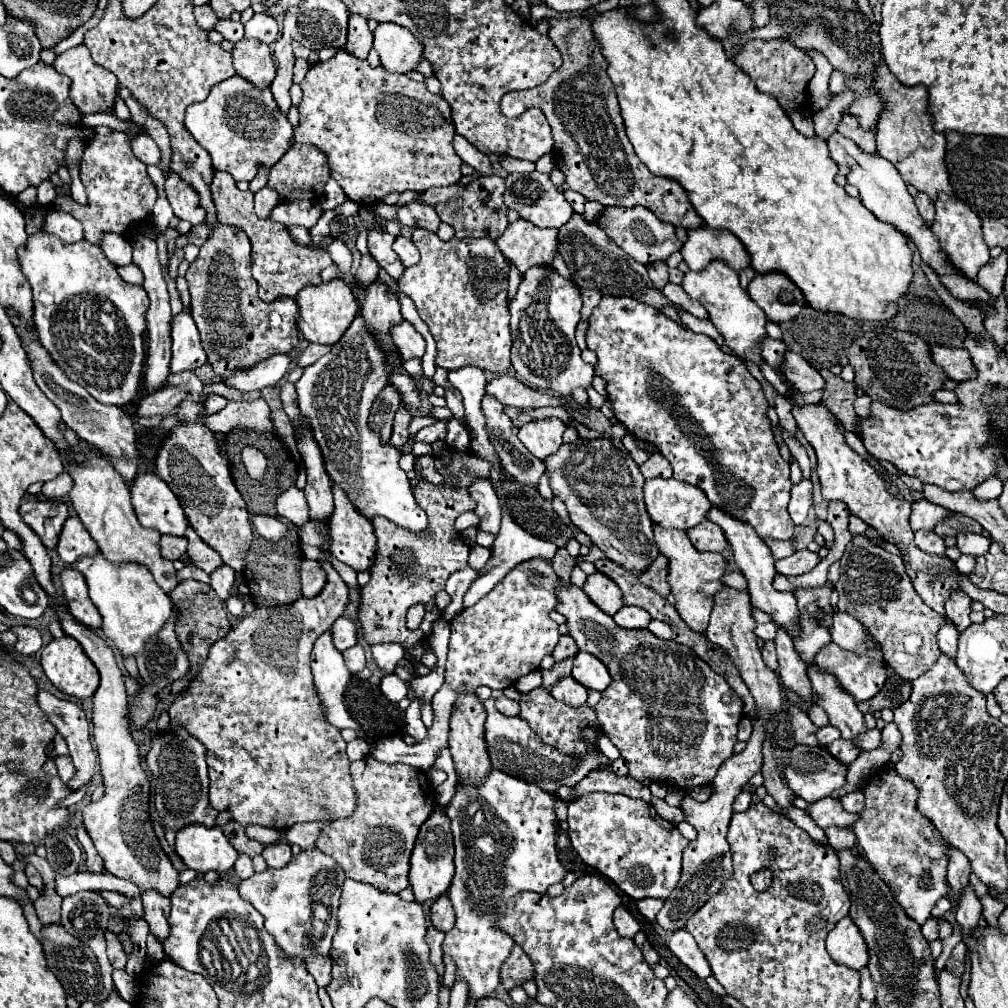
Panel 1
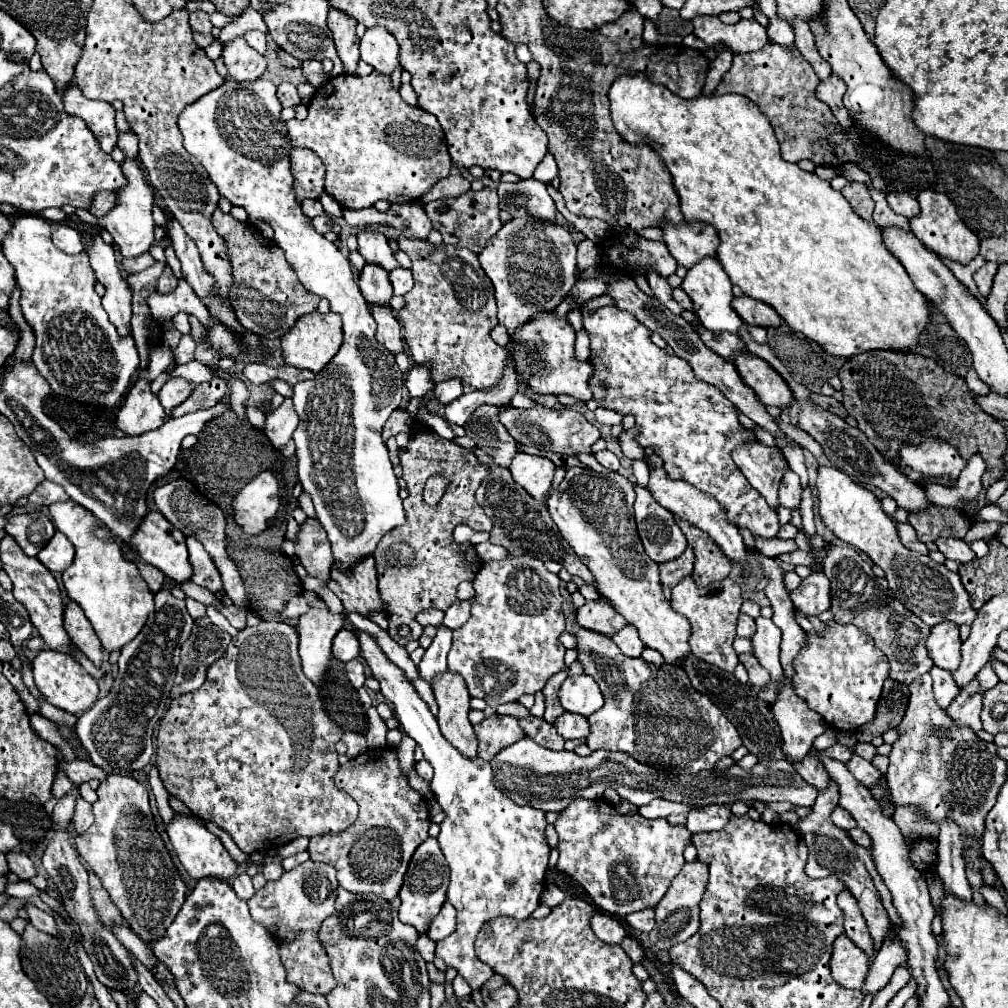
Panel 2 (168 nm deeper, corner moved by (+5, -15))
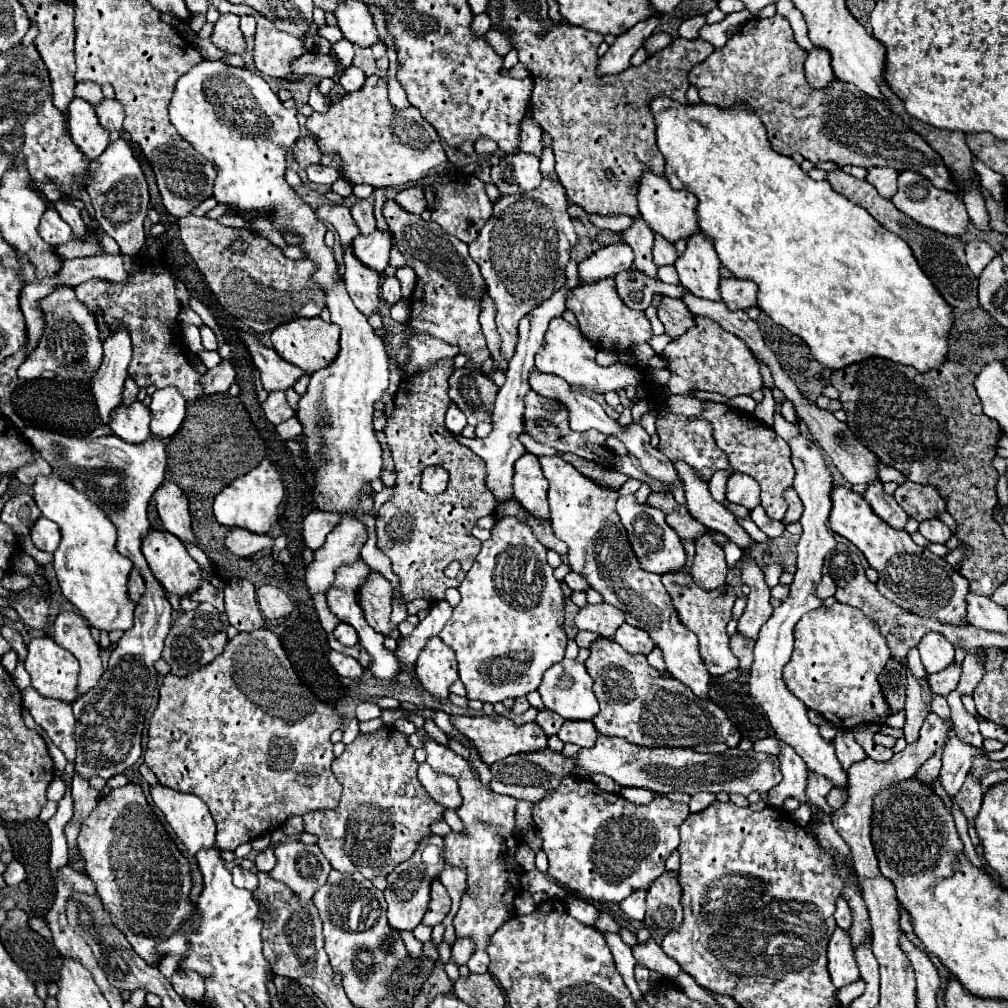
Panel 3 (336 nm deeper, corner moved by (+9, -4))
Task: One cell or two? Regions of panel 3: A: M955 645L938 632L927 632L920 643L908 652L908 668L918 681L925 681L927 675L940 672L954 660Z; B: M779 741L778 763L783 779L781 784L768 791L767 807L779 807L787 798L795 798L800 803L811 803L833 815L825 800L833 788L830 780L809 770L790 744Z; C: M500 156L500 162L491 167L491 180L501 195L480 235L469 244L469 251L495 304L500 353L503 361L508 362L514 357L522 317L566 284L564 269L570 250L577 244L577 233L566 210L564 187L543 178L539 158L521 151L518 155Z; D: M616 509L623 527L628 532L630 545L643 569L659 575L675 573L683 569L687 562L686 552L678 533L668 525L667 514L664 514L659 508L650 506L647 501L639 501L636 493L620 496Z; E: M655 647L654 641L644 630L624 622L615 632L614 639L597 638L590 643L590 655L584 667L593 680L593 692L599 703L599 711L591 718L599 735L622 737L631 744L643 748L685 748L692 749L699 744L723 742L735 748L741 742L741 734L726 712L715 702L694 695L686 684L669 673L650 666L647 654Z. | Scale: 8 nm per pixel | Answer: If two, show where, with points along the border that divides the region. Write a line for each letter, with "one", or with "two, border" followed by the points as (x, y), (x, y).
A: two, border (917, 647), (919, 658), (927, 674)
B: two, border (808, 769), (804, 792), (809, 802)
C: two, border (543, 178), (541, 184), (532, 190), (501, 195)
D: one
E: two, border (613, 639), (629, 653), (643, 653), (646, 655)

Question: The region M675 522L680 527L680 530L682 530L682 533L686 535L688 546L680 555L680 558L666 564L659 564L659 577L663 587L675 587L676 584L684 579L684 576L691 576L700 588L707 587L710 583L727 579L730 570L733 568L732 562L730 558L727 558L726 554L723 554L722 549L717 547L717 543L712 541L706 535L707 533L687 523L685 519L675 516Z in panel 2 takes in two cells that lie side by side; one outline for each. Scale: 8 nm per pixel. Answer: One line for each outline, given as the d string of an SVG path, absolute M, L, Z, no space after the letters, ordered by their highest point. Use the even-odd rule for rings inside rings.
M675 516L682 533L686 535L688 546L694 550L695 561L693 566L692 579L698 587L707 587L710 583L727 579L730 574L732 562L723 554L717 543L712 541L707 533L698 527L687 523L685 519Z
M687 546L680 558L666 564L659 564L659 577L663 587L673 588L684 579L684 576L692 576L694 561L694 550Z

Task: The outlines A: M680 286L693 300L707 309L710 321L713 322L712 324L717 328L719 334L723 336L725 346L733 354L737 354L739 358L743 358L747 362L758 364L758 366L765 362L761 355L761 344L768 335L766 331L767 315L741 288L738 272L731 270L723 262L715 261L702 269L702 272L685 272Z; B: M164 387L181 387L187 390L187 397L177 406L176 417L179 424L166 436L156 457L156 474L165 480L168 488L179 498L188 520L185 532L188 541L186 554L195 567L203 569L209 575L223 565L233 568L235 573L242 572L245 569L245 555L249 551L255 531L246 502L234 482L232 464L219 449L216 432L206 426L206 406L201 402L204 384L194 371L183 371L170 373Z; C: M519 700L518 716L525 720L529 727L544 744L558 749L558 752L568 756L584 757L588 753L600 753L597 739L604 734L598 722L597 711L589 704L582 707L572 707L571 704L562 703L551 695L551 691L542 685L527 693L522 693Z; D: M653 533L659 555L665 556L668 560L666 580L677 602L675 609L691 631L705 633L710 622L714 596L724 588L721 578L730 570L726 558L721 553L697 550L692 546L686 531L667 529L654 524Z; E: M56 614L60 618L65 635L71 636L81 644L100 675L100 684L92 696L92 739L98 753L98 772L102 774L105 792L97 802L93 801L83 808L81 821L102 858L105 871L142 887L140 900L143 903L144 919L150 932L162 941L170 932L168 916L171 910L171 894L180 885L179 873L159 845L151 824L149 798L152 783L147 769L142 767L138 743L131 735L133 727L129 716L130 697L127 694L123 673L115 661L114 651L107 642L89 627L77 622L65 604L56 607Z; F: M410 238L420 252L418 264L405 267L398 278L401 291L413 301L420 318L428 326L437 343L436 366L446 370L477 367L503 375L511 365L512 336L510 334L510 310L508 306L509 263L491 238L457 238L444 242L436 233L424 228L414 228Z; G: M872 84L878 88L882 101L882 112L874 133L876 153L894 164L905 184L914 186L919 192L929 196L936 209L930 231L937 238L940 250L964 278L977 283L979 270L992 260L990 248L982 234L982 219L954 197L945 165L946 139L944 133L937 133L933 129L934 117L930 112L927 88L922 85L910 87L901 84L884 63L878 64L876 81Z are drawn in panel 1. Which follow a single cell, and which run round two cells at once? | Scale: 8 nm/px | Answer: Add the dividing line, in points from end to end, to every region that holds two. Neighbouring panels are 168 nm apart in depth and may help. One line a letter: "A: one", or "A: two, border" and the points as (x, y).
A: one
B: two, border (188, 523), (220, 555), (224, 564)
C: one
D: one
E: two, border (142, 891), (154, 888), (165, 895), (170, 895)
F: one
G: two, border (953, 197), (943, 192), (933, 202)

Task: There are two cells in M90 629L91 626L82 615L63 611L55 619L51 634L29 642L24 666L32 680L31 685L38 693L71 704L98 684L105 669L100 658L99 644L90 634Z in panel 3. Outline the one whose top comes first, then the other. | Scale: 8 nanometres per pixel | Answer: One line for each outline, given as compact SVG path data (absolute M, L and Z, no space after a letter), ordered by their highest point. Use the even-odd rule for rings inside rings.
M63 611L58 614L53 623L51 637L59 646L76 656L80 667L78 677L78 694L86 694L98 684L102 677L102 659L100 647L90 634L91 626L82 615Z
M48 633L41 638L34 638L29 642L28 656L24 660L25 669L31 678L32 686L42 696L61 700L61 702L74 703L78 697L78 677L80 675L80 667L76 656L70 653L56 641Z

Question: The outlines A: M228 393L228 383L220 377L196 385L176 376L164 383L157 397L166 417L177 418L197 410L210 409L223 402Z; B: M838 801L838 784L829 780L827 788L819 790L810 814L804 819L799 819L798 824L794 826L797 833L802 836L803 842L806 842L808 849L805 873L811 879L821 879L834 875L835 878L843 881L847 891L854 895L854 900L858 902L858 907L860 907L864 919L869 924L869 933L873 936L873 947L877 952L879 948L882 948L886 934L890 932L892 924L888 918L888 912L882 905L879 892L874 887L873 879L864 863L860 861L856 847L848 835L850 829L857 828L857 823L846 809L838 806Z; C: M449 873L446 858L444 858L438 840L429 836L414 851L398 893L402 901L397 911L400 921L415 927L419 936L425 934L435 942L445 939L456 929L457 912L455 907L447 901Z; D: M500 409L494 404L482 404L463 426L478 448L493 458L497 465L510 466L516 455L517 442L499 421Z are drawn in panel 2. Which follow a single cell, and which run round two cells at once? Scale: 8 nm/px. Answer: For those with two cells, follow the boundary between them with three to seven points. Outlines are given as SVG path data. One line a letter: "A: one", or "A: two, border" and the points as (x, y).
A: two, border (195, 384), (191, 393), (172, 411), (171, 417)
B: two, border (837, 806), (831, 811), (830, 818), (847, 833)
C: two, border (446, 899), (433, 917), (424, 933)
D: one

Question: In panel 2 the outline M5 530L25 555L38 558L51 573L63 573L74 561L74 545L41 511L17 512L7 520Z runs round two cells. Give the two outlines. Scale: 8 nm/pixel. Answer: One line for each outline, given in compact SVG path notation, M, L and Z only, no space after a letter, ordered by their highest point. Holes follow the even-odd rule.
M41 511L17 512L7 520L5 530L28 557L38 555L56 532L51 517Z
M56 531L50 541L44 545L38 555L35 557L39 559L47 569L53 572L63 573L66 567L74 561L74 545L68 540L66 535Z

